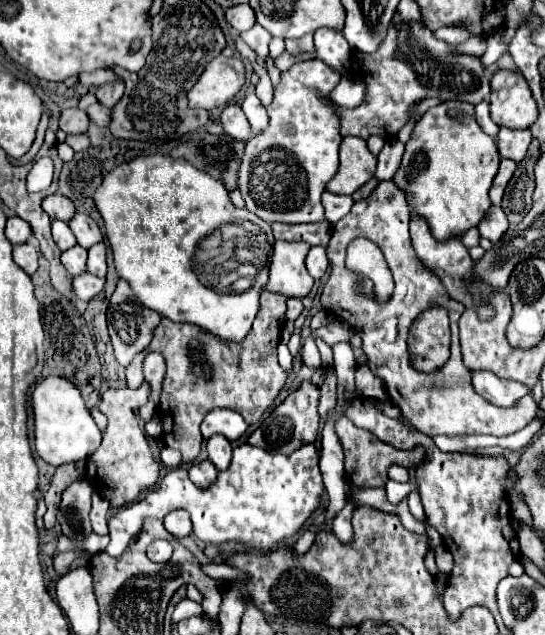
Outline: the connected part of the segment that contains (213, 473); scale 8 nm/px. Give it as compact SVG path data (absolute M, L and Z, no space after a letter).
M203 460L199 464L193 464L189 468L189 478L191 482L197 486L197 488L207 488L215 482L217 478L217 468L209 462L209 460Z

